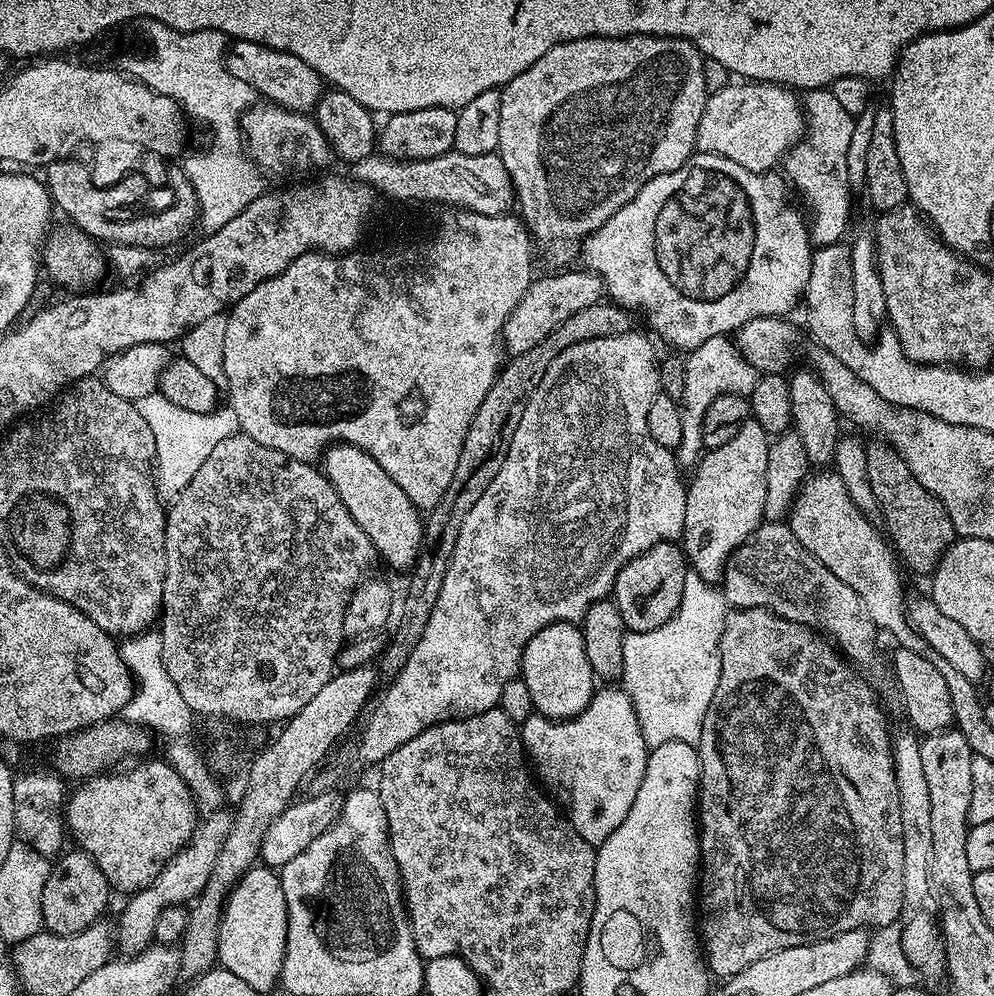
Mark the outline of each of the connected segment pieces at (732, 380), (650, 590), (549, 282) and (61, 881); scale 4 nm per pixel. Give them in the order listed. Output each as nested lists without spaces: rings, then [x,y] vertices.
[[[728,336],[706,338],[702,346],[691,349],[687,353],[684,369],[686,370],[686,386],[679,399],[682,401],[682,434],[680,446],[675,449],[677,461],[681,465],[695,465],[702,455],[702,441],[700,427],[704,421],[706,410],[710,410],[710,402],[719,396],[747,396],[751,397],[758,379],[754,365],[746,362],[739,348]]]
[[[663,540],[650,550],[640,552],[633,560],[618,570],[610,596],[622,614],[622,622],[628,632],[645,632],[662,626],[676,613],[682,602],[682,582],[690,571],[690,565],[679,543]]]
[[[560,270],[556,276],[544,276],[533,279],[532,285],[522,294],[518,306],[510,314],[510,318],[504,327],[502,344],[512,356],[522,354],[530,350],[530,346],[538,346],[554,326],[562,326],[570,314],[578,314],[586,306],[594,306],[605,299],[606,293],[602,278],[596,273],[587,270],[580,272],[568,272],[572,270]]]
[[[65,851],[49,867],[46,886],[42,890],[44,928],[63,936],[78,934],[89,928],[91,924],[97,923],[103,917],[100,915],[103,914],[104,907],[108,904],[108,892],[110,893],[109,882],[102,874],[102,870],[98,870],[96,863],[84,852],[71,851]]]

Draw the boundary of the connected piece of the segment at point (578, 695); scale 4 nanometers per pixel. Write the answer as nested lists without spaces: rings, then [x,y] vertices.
[[[566,622],[548,624],[538,630],[530,642],[526,642],[520,659],[520,676],[526,682],[526,690],[530,690],[533,709],[551,720],[568,720],[571,716],[577,716],[591,702],[592,694],[598,688],[598,677],[590,666],[590,658],[586,658],[586,646],[579,627]]]

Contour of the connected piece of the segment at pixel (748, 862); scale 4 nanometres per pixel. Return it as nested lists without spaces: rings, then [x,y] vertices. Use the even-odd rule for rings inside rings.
[[[738,608],[728,613],[728,621],[722,630],[720,639],[720,661],[722,662],[722,674],[718,678],[718,690],[714,690],[714,698],[706,710],[706,718],[702,726],[698,751],[700,754],[700,783],[698,785],[698,831],[700,833],[700,863],[702,871],[698,876],[698,928],[702,933],[702,951],[706,957],[709,973],[713,977],[727,978],[746,970],[758,958],[762,958],[771,952],[777,952],[790,946],[802,946],[813,944],[819,940],[829,940],[831,936],[842,934],[846,930],[855,928],[878,929],[884,928],[887,924],[894,924],[900,920],[903,898],[902,880],[902,856],[903,856],[903,832],[901,815],[899,814],[898,786],[895,784],[895,770],[892,765],[892,736],[888,732],[888,724],[884,721],[884,712],[872,701],[873,693],[864,692],[860,696],[860,688],[851,684],[844,677],[845,661],[839,651],[823,635],[817,634],[813,629],[804,627],[793,620],[782,618],[774,614],[768,608]]]

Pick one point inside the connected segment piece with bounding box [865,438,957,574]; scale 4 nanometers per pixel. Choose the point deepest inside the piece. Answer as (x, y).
(916, 524)

